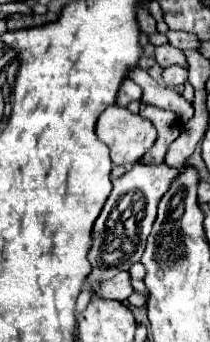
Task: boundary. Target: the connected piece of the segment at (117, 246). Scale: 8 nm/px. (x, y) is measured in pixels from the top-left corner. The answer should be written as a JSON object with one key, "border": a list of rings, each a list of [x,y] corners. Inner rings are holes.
{"border":[[[134,163],[128,173],[124,173],[122,177],[112,181],[112,193],[110,193],[100,217],[94,223],[94,231],[92,231],[94,247],[90,249],[90,255],[88,255],[88,259],[92,263],[92,273],[88,275],[86,283],[92,283],[96,279],[114,277],[116,273],[130,269],[132,261],[140,261],[144,247],[146,247],[146,237],[150,235],[152,223],[156,219],[158,203],[178,175],[180,175],[180,169],[170,167],[166,163],[162,163],[162,165]],[[128,193],[132,195],[130,217],[126,221],[122,221],[122,213],[118,213],[118,203]],[[116,223],[122,223],[122,235],[116,235]]]}

